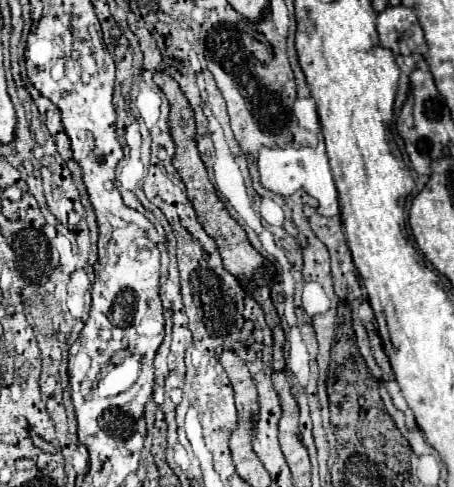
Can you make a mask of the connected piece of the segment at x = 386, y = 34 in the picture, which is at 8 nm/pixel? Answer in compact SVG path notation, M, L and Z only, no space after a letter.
M387 6L377 16L377 34L379 46L393 50L393 54L409 56L411 46L425 44L423 28L419 26L417 16L413 16L411 8L405 6Z

